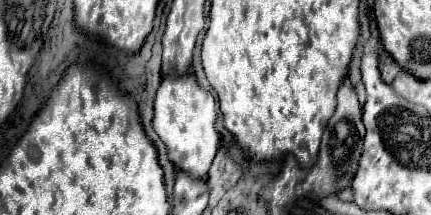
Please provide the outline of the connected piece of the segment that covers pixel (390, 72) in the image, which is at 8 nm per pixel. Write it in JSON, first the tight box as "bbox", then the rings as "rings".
{"bbox":[379,55,401,83],"rings":[[[383,55],[379,61],[379,71],[381,71],[381,79],[385,83],[391,83],[397,77],[397,73],[401,71],[401,67],[389,55]]]}

